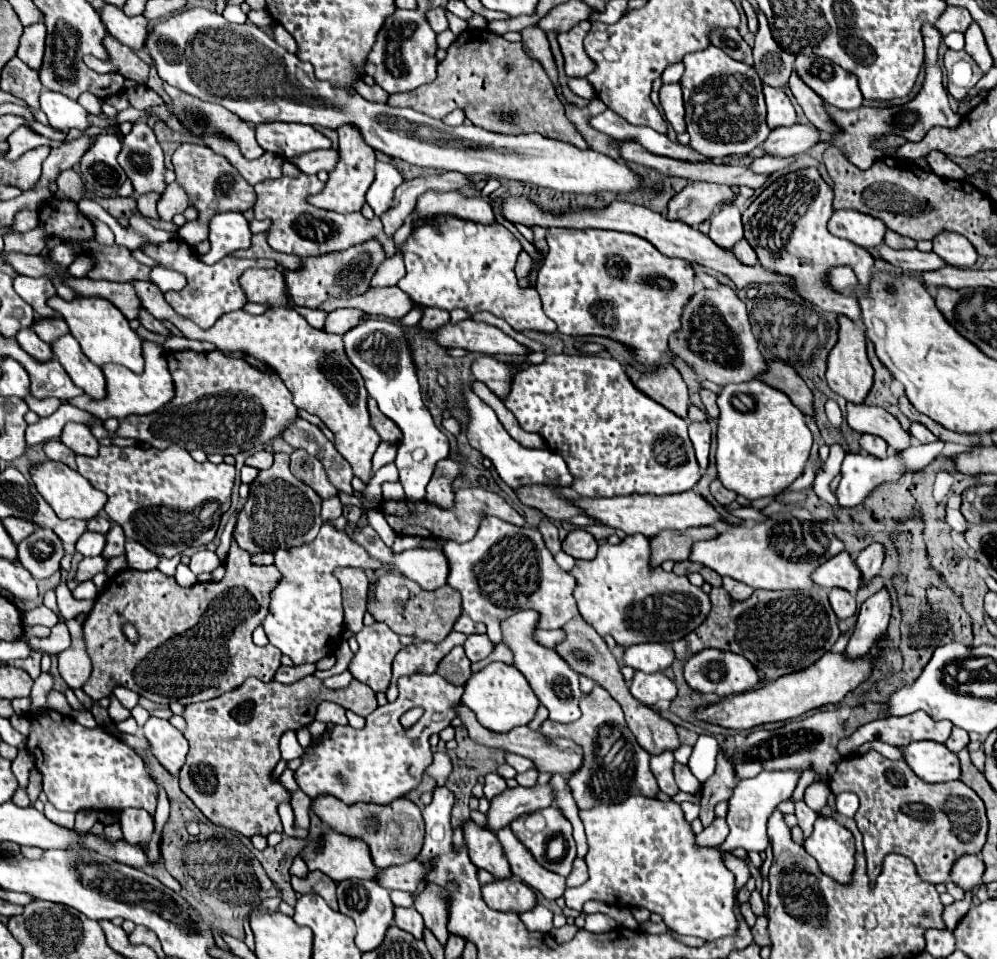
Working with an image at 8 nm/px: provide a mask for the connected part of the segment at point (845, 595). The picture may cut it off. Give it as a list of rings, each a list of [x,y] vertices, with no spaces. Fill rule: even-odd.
[[[831,589],[829,591],[829,603],[837,615],[837,619],[847,619],[855,613],[855,597],[849,593],[849,591],[843,591],[843,589]]]

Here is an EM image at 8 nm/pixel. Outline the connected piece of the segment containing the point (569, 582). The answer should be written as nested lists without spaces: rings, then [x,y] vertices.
[[[485,517],[471,541],[447,541],[443,553],[451,567],[447,583],[463,595],[463,611],[487,627],[493,645],[503,639],[501,621],[517,611],[537,611],[537,629],[561,629],[579,613],[573,597],[575,579],[555,563],[541,533],[533,527],[517,527],[497,517]]]

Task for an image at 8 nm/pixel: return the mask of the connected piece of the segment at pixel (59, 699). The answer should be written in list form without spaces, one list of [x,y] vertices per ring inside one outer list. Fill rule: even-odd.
[[[51,690],[47,695],[47,703],[48,708],[65,715],[65,717],[71,715],[71,707],[69,707],[65,695],[61,695],[60,692]]]

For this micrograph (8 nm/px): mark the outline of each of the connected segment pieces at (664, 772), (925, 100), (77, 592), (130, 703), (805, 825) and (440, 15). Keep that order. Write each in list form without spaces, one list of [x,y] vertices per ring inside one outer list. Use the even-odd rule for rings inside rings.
[[[665,751],[661,755],[651,757],[651,771],[653,771],[655,779],[657,779],[659,789],[663,793],[667,793],[667,795],[675,795],[679,791],[677,789],[677,783],[673,779],[673,771],[671,771],[673,763],[675,763],[675,759],[673,759],[673,753],[671,751]]]
[[[929,23],[923,25],[921,33],[923,33],[923,39],[925,39],[925,83],[923,83],[923,89],[917,93],[917,97],[913,101],[909,101],[907,105],[901,105],[901,107],[885,107],[885,109],[859,107],[855,111],[843,111],[843,109],[825,105],[829,115],[833,117],[833,121],[839,123],[839,127],[843,127],[843,131],[839,135],[835,135],[831,143],[835,147],[839,147],[851,161],[855,161],[855,163],[863,161],[863,169],[871,167],[879,159],[879,149],[873,149],[871,143],[885,133],[895,133],[895,135],[905,137],[907,141],[917,143],[925,137],[925,133],[931,127],[939,125],[939,127],[955,129],[961,123],[961,115],[953,113],[951,107],[949,107],[947,89],[943,87],[943,73],[941,73],[941,67],[939,67],[939,61],[937,61],[937,49],[939,49],[939,43],[941,43],[941,35]]]
[[[87,581],[87,583],[81,583],[73,589],[73,597],[75,599],[95,599],[97,597],[97,589],[93,585],[93,581]]]
[[[115,687],[113,695],[115,695],[115,697],[121,701],[121,705],[127,707],[127,709],[133,709],[133,707],[137,705],[137,701],[139,701],[139,695],[133,693],[133,691],[129,691],[129,689],[125,689],[125,687]]]
[[[799,801],[799,803],[795,803],[795,815],[799,819],[799,827],[803,831],[803,839],[807,839],[807,835],[811,835],[811,827],[815,823],[817,813],[813,809],[809,809],[803,801]]]
[[[433,7],[431,11],[427,11],[427,23],[431,23],[431,29],[433,29],[433,31],[441,33],[441,31],[445,31],[445,29],[449,27],[445,13],[447,13],[447,11],[441,9],[441,7]]]

